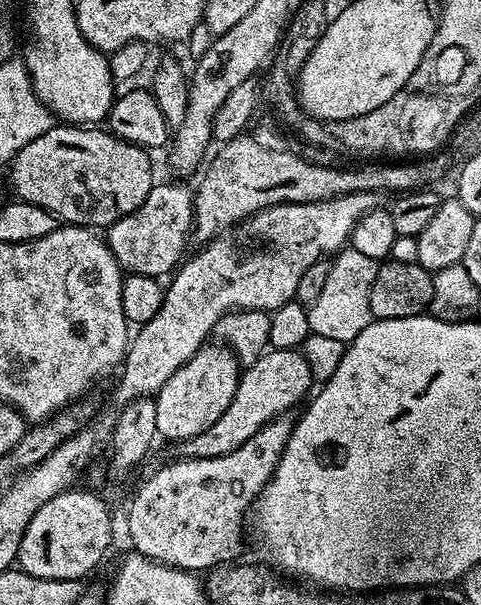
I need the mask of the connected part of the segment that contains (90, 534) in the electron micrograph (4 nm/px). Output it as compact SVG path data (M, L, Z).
M69 488L46 500L30 520L18 548L18 566L35 578L84 580L112 542L112 514L96 494Z

